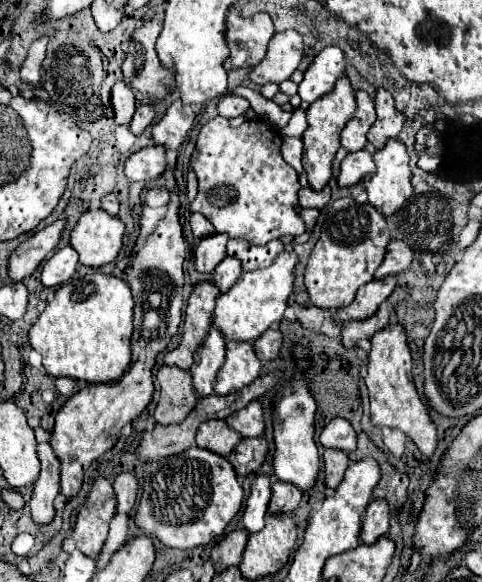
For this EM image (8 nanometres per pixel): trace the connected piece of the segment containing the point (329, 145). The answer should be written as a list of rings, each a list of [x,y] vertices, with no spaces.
[[[347,78],[337,80],[335,90],[323,96],[321,100],[315,100],[307,108],[307,130],[303,132],[303,168],[309,178],[309,186],[313,190],[321,190],[333,176],[333,158],[339,150],[339,132],[347,126],[347,120],[355,114],[355,92]]]

